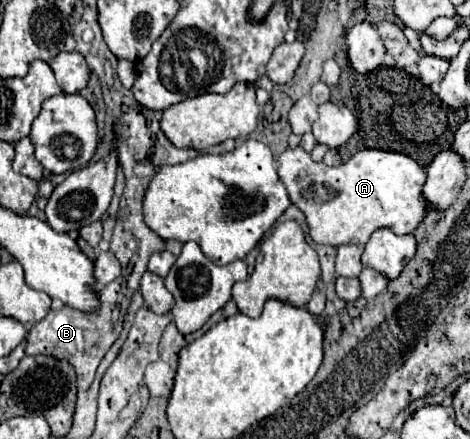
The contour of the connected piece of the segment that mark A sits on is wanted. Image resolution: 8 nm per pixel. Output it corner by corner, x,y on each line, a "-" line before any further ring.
296,147
296,149
286,149
282,155
278,155
276,167
282,183
288,189
290,201
306,213
310,237
316,243
332,247
348,243
364,245
370,239
370,235
382,227
392,229
396,235
414,233
428,211
428,203
422,193
422,187
426,183
426,171
412,157
404,153
364,149
338,167
326,167
324,163
314,163
302,147

